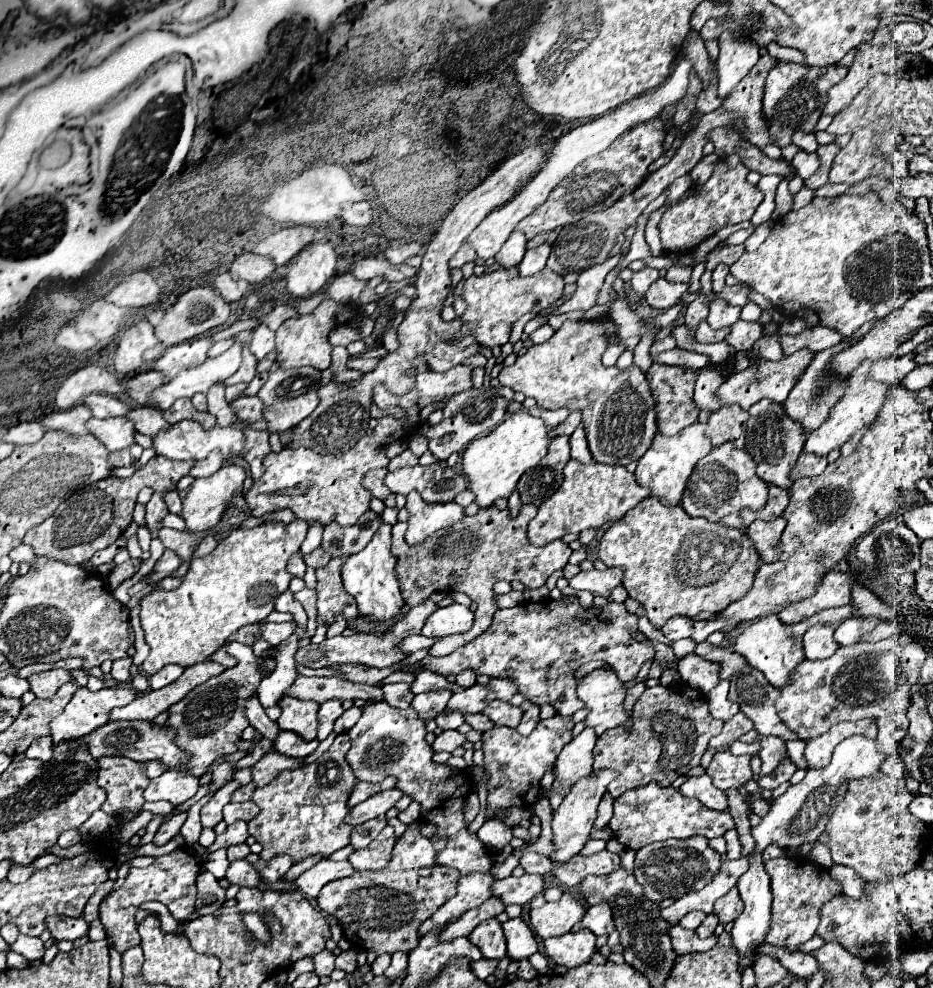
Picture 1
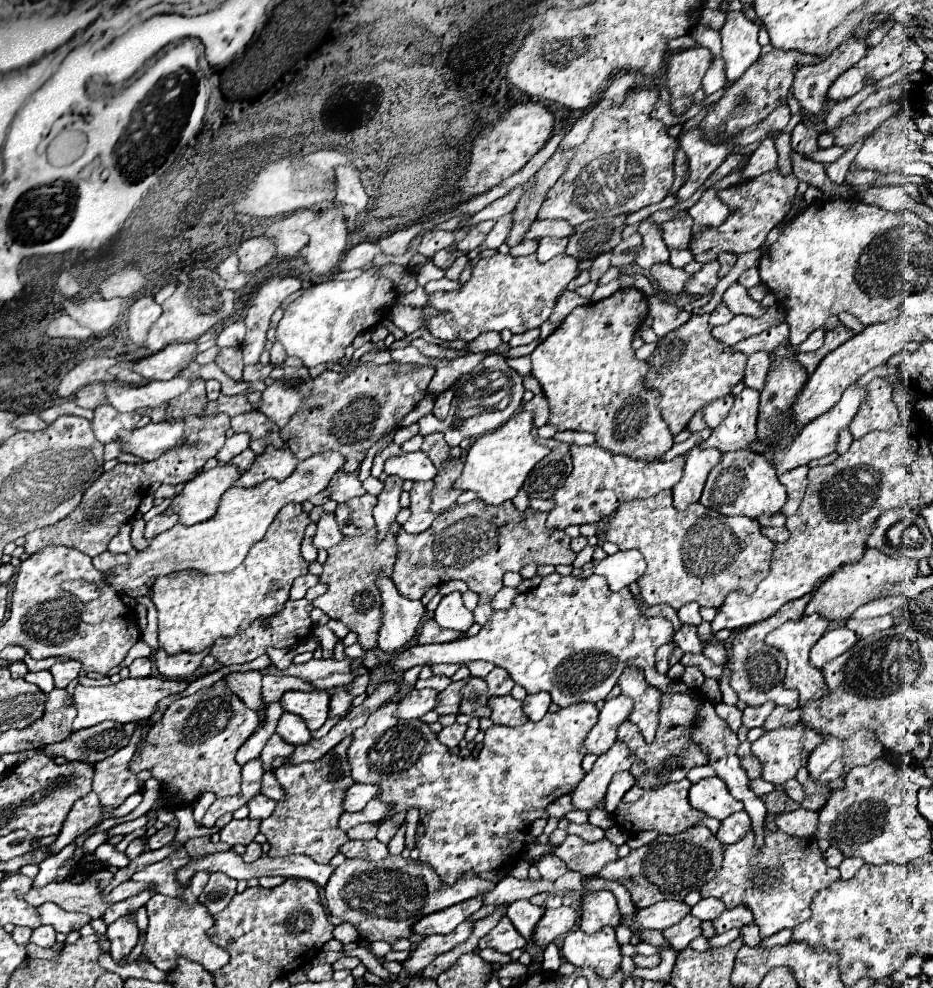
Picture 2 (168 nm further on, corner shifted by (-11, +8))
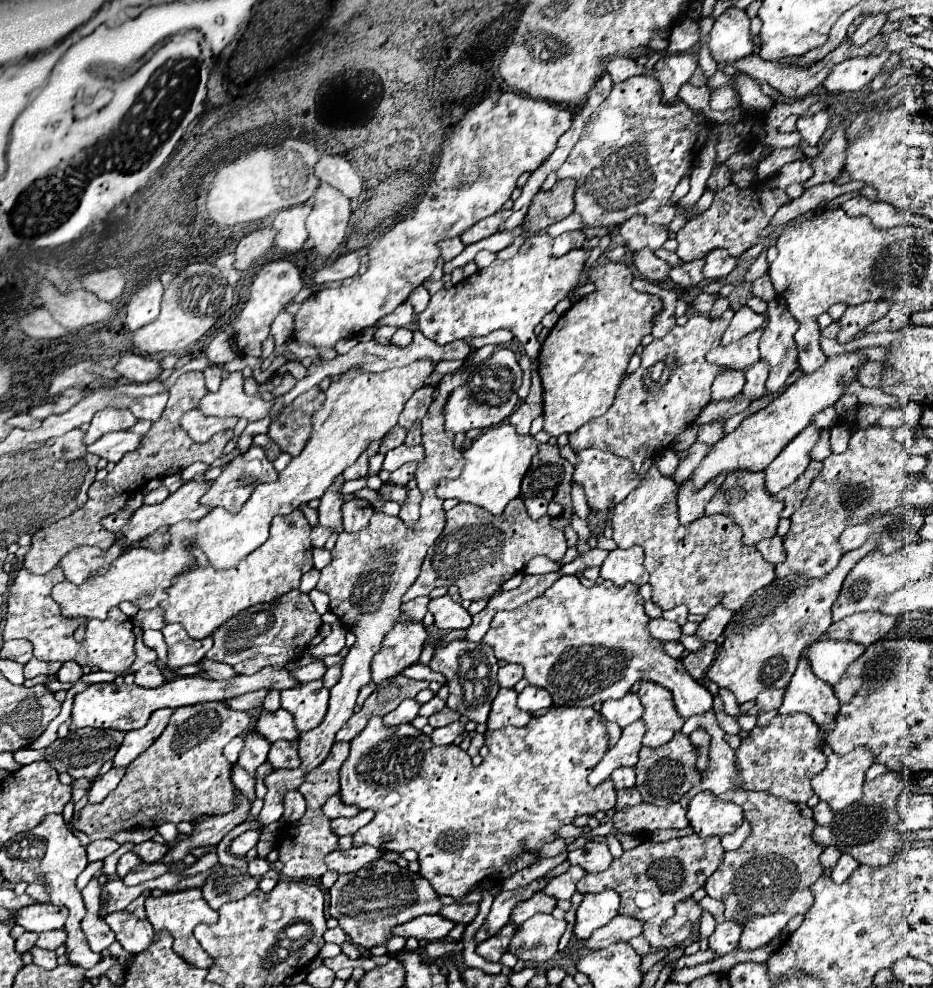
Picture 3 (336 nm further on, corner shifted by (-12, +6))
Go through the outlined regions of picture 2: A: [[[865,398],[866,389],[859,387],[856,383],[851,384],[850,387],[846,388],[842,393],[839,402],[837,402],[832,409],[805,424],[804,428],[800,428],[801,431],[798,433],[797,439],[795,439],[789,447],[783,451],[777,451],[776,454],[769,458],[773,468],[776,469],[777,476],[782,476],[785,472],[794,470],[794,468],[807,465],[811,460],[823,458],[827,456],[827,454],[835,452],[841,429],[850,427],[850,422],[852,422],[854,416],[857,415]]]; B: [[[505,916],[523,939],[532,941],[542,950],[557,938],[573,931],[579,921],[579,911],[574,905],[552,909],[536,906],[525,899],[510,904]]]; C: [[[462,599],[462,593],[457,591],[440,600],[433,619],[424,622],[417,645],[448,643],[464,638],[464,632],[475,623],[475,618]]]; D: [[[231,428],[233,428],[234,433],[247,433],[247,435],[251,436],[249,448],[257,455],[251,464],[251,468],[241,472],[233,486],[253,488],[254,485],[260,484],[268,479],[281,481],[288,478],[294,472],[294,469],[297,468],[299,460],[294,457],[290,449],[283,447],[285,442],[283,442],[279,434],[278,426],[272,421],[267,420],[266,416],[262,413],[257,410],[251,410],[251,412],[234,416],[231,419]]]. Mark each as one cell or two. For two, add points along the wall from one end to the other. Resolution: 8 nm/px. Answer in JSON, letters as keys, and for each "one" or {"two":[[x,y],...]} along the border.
{"A":"one","B":{"two":[[545,908],[534,925],[531,940]]},"C":{"two":[[432,619],[442,628],[450,628],[463,633]]},"D":{"two":[[282,447],[270,444],[262,453],[257,455]]}}

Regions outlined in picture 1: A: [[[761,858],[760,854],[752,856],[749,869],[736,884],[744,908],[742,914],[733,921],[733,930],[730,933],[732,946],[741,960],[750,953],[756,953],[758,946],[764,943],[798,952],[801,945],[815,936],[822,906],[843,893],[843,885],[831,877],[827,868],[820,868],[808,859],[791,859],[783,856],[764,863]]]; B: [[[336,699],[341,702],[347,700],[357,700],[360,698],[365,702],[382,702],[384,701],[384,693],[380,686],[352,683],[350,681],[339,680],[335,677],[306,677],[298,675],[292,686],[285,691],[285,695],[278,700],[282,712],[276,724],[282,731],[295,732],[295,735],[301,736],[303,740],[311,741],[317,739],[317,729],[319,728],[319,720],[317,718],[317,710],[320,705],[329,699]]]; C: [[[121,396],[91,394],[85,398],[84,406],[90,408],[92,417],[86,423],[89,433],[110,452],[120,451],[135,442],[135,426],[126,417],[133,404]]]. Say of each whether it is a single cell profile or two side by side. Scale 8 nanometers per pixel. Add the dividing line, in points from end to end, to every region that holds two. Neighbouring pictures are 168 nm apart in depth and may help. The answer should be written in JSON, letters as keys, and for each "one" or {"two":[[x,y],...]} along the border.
{"A":{"two":[[764,863],[771,892],[771,912],[768,931],[764,936],[765,942]]},"B":{"two":[[285,695],[287,694],[299,699],[314,700],[319,705]]},"C":{"two":[[125,416],[108,417],[92,417]]}}

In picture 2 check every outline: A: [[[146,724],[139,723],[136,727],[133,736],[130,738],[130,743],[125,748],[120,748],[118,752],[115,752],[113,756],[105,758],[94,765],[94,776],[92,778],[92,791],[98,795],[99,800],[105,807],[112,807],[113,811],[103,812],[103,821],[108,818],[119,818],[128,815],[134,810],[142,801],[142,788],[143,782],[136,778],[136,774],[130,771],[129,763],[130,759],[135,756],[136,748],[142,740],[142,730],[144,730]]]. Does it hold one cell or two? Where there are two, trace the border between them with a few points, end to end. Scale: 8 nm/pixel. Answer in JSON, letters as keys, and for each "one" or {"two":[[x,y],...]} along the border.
{"A":{"two":[[140,792],[131,793],[113,809]]}}

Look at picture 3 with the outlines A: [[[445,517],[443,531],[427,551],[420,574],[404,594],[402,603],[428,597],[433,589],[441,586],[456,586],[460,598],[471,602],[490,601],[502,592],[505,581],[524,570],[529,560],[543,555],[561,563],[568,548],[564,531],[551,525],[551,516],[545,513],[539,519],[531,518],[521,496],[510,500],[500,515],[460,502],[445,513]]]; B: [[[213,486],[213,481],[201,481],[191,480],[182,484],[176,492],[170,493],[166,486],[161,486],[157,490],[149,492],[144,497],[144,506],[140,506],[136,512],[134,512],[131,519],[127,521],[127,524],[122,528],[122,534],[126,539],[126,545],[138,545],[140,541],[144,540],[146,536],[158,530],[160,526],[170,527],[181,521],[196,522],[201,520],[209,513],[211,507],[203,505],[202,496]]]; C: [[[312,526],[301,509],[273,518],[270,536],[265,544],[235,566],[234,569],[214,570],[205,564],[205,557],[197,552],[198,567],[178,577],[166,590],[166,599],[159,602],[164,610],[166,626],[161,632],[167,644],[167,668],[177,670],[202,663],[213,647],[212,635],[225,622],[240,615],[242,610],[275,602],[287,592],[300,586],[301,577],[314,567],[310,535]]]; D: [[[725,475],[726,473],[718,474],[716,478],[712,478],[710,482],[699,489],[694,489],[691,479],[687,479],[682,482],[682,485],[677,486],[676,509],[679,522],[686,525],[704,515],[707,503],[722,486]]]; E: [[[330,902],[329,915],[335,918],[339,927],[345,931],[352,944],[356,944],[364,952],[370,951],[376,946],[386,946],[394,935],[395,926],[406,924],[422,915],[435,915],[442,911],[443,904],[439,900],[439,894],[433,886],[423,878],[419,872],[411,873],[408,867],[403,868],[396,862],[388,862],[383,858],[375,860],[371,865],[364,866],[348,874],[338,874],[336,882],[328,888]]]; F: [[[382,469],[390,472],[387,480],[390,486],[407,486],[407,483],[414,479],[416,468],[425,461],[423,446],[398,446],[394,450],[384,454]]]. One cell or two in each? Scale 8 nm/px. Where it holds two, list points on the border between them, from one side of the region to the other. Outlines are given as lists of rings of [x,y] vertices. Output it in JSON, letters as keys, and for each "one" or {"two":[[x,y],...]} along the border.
{"A":"one","B":{"two":[[170,493],[158,503],[144,505]]},"C":{"two":[[166,624],[176,622],[190,637],[195,639],[211,637]]},"D":"one","E":"one","F":{"two":[[418,465],[415,462],[408,462],[390,473]]}}

